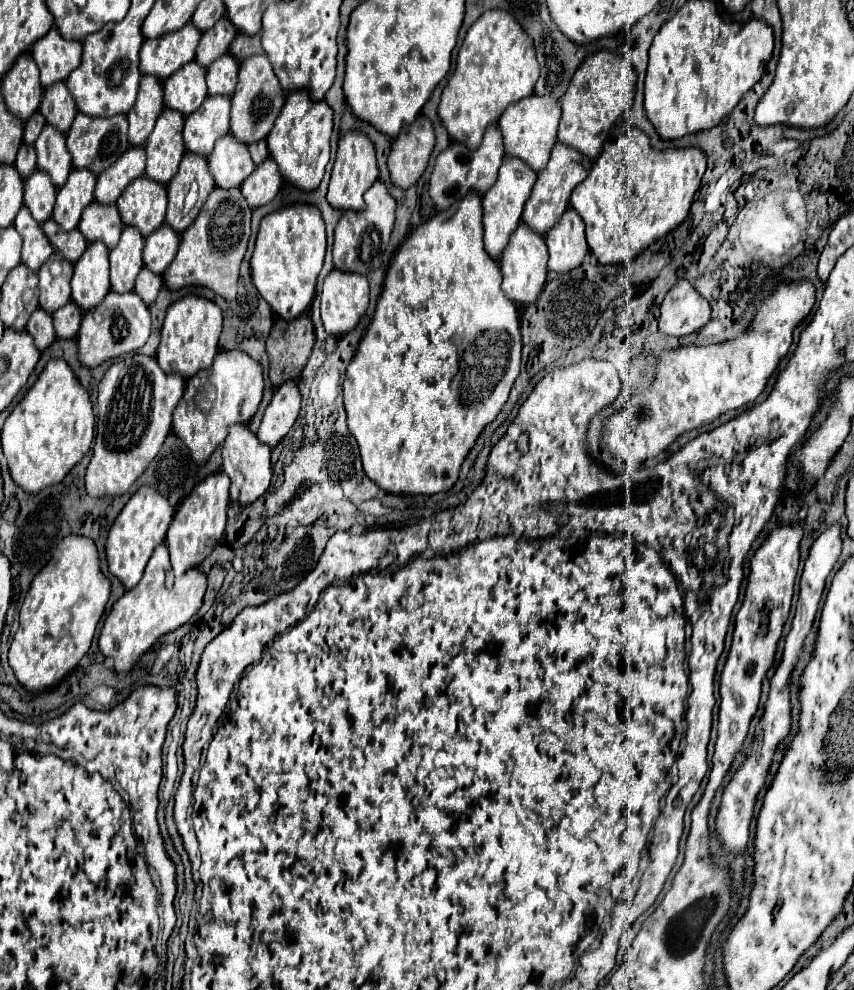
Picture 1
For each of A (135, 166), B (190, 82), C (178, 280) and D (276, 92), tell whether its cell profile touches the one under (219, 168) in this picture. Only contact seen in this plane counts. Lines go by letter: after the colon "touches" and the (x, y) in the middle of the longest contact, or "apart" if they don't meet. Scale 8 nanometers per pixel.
A: apart
B: apart
C: touches (227, 187)
D: touches (238, 139)

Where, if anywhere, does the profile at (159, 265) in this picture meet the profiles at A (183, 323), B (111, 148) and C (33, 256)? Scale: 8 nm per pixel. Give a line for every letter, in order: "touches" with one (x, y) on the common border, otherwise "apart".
A: apart
B: apart
C: apart

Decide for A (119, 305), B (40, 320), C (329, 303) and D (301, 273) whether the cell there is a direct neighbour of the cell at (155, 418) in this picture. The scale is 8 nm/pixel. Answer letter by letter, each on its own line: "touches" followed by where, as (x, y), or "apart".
A: touches (127, 354)
B: apart
C: apart
D: apart

